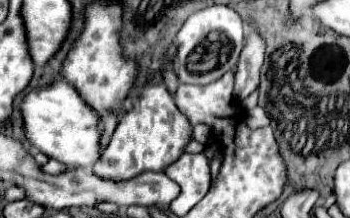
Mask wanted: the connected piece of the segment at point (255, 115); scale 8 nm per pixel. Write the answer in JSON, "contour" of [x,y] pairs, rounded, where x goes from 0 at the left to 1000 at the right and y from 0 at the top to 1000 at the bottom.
{"contour":[[[720,491],[720,500],[703,500],[703,546],[709,583],[720,592],[743,592],[743,583],[760,583],[771,564],[766,528],[754,528],[754,509],[743,491]]]}

